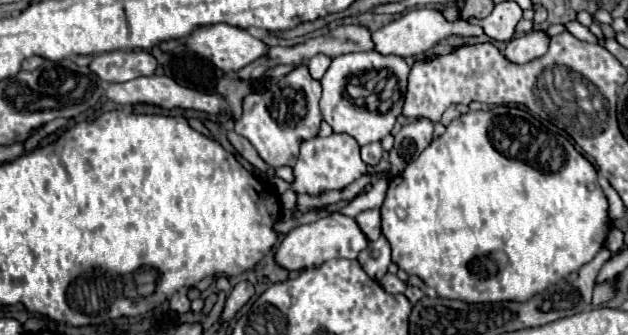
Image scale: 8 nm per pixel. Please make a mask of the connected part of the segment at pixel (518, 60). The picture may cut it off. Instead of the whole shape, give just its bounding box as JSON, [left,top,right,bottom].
[503,30,549,64]

